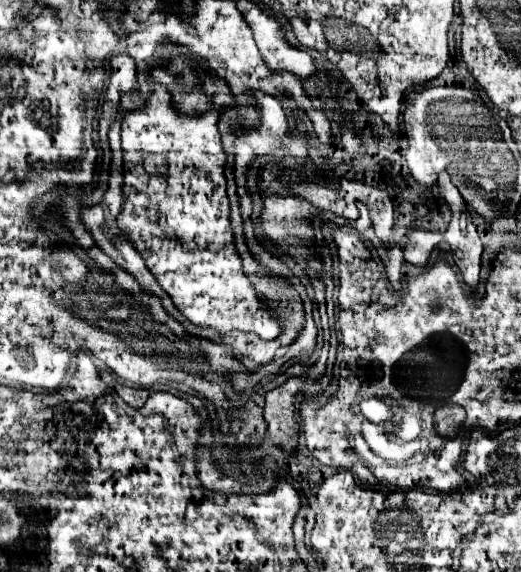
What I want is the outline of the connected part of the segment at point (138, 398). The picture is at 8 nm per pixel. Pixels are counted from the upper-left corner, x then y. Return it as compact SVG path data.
M119 385L117 393L131 407L143 407L145 401L147 401L147 397L149 397L147 389L135 389L135 387L125 387L125 385Z

